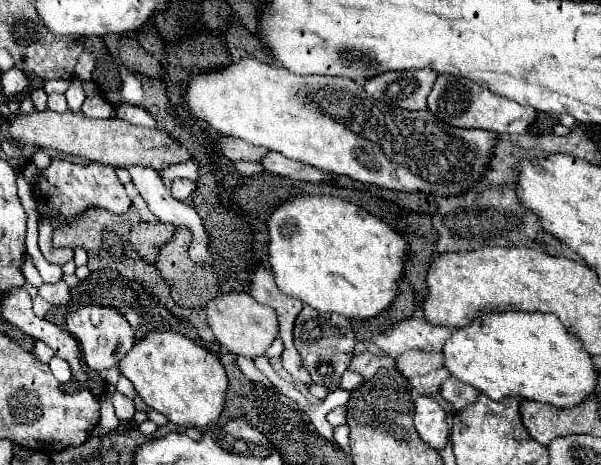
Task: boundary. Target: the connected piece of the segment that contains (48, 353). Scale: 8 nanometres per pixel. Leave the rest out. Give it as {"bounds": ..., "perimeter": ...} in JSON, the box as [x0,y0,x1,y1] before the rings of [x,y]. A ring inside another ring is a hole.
{"bounds":[33,341,53,363],"perimeter":[[[35,341],[35,349],[33,349],[33,353],[37,355],[37,359],[41,359],[43,363],[49,363],[51,359],[53,359],[53,349],[51,347],[47,347],[45,343],[41,343],[41,341]]]}

